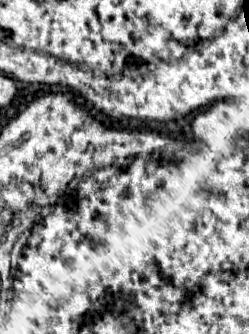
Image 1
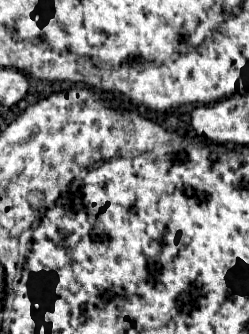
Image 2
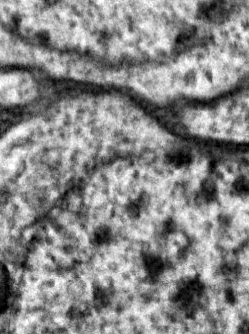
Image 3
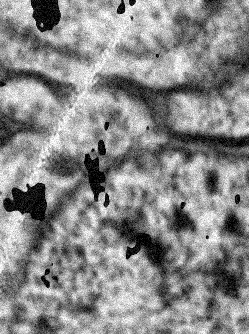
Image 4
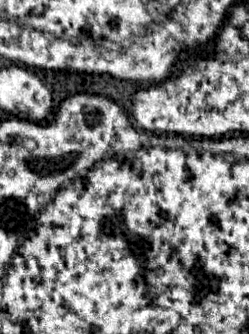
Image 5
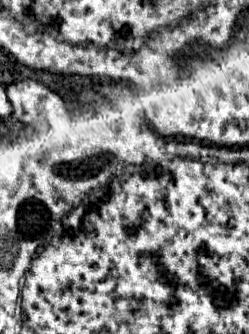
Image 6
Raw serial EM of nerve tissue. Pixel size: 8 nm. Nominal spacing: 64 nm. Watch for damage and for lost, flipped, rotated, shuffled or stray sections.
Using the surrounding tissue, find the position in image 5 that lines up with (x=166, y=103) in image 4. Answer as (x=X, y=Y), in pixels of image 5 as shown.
(x=144, y=101)

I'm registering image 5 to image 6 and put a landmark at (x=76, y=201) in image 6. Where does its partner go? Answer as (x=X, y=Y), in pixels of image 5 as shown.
(x=55, y=196)

